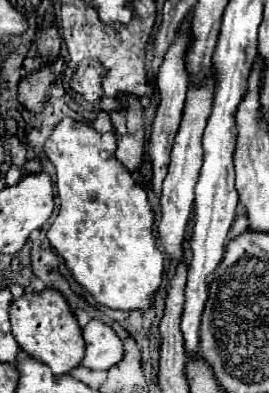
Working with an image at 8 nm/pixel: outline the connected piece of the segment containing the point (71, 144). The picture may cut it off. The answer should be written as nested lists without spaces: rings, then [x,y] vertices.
[[[62,119],[62,123],[56,125],[56,129],[52,131],[52,135],[48,137],[48,141],[44,143],[44,149],[46,149],[46,155],[50,157],[50,161],[54,163],[56,167],[56,187],[58,187],[58,197],[60,197],[60,211],[56,215],[56,221],[52,223],[52,227],[48,229],[48,241],[50,245],[64,257],[66,261],[66,267],[70,269],[72,277],[76,279],[78,285],[82,285],[100,305],[106,305],[110,309],[118,309],[118,311],[144,311],[148,307],[154,305],[154,295],[158,293],[160,289],[160,283],[162,283],[162,273],[164,273],[164,253],[156,247],[156,237],[152,233],[152,227],[154,227],[154,211],[150,207],[150,201],[148,201],[148,195],[146,191],[134,181],[132,173],[116,159],[114,151],[116,151],[116,133],[110,131],[110,133],[98,133],[96,129],[84,125],[84,123],[76,123],[74,119]]]

